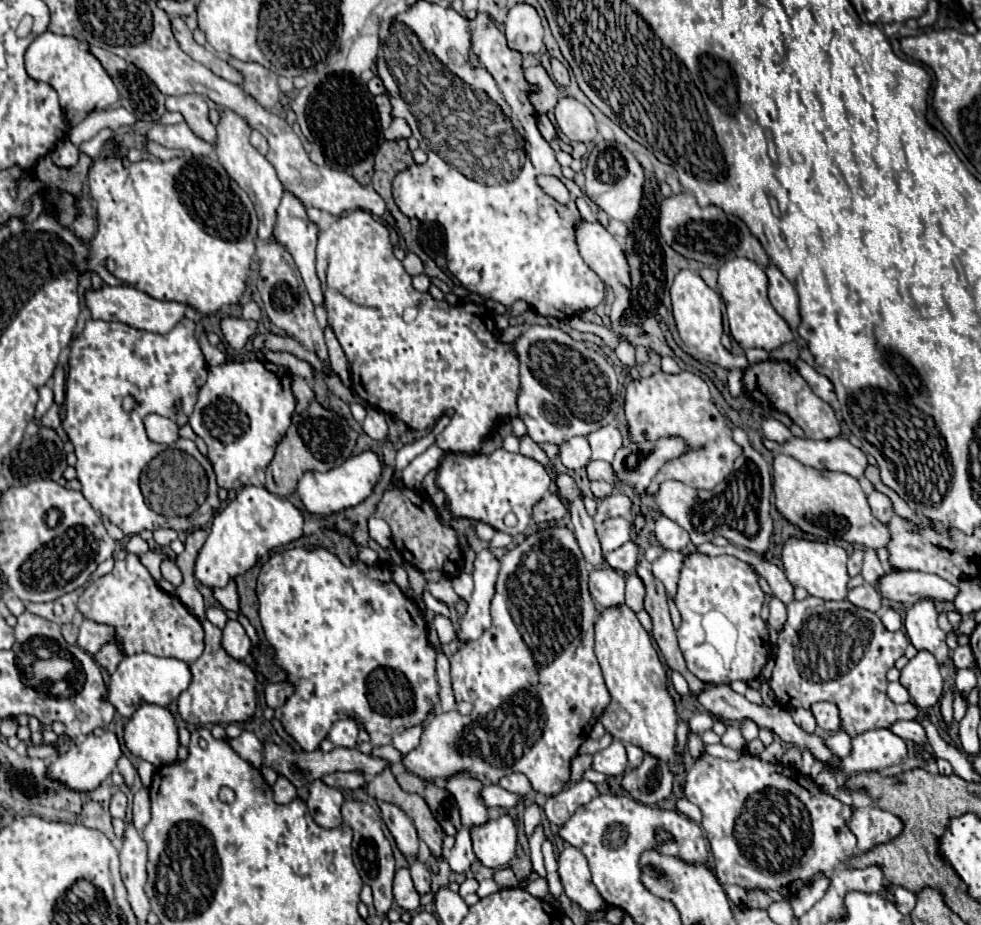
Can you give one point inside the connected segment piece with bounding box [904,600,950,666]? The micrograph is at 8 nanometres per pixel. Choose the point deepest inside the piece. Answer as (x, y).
(924, 633)

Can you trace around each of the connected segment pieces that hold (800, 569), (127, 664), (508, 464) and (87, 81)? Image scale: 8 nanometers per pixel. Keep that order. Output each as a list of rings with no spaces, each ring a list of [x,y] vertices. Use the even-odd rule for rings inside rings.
[[[790,538],[782,550],[782,562],[786,578],[792,586],[802,586],[808,590],[810,596],[822,600],[846,600],[848,596],[848,572],[846,572],[846,550],[842,550],[834,542],[820,542],[820,540],[798,540]]]
[[[134,654],[126,656],[116,672],[110,676],[110,686],[108,686],[108,700],[114,704],[114,708],[120,712],[124,720],[130,720],[132,714],[148,700],[158,706],[168,706],[170,702],[178,700],[178,696],[188,690],[192,682],[192,672],[186,662],[174,660],[174,658],[160,658],[152,654]]]
[[[504,448],[494,450],[490,456],[446,452],[438,466],[436,478],[436,486],[446,494],[448,508],[456,518],[480,520],[510,536],[518,536],[526,530],[534,506],[542,500],[546,490],[550,490],[550,484],[552,478],[542,464],[522,454],[510,454]],[[508,512],[518,518],[518,524],[512,528],[504,524],[504,516]]]
[[[44,32],[30,46],[32,48],[26,50],[26,72],[32,80],[42,80],[56,88],[60,106],[70,126],[80,124],[90,112],[106,110],[118,102],[118,88],[114,86],[102,64],[98,64],[98,60],[88,50],[80,48],[80,42],[76,38]]]

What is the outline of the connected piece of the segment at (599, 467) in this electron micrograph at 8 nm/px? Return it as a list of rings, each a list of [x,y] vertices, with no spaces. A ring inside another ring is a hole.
[[[590,460],[588,466],[586,466],[586,470],[588,470],[588,478],[590,478],[590,480],[606,480],[606,482],[610,482],[610,484],[614,484],[614,486],[620,484],[620,480],[618,480],[612,464],[608,464],[608,462]]]

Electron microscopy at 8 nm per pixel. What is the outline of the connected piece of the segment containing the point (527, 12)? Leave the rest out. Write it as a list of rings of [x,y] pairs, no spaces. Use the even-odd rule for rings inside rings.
[[[516,4],[504,22],[508,46],[520,54],[538,54],[542,48],[542,24],[538,12],[528,4]]]

